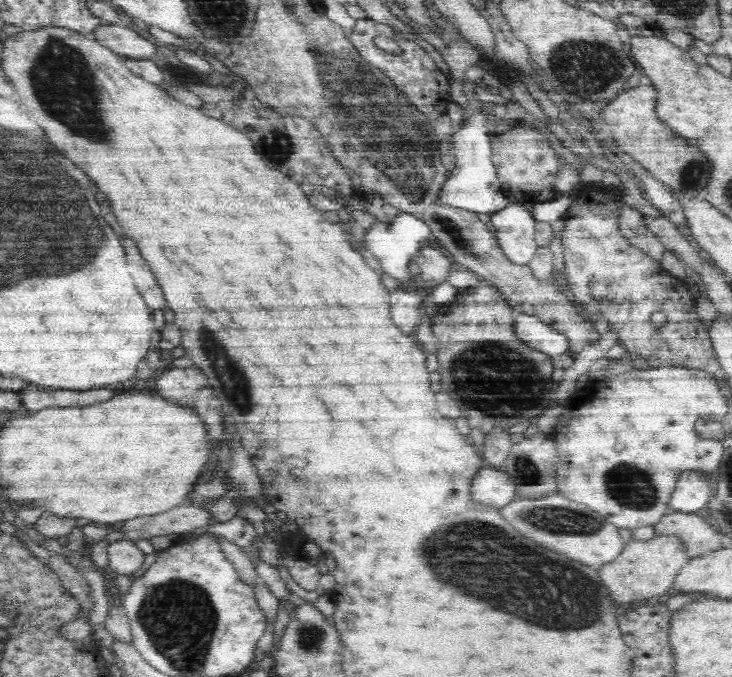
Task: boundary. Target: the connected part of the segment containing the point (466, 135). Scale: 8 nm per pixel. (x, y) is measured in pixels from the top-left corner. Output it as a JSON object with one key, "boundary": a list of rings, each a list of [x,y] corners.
{"boundary":[[[484,111],[469,114],[470,116],[466,115],[461,128],[453,134],[450,148],[456,155],[456,162],[454,168],[449,170],[442,186],[438,188],[435,204],[492,216],[498,210],[507,206],[507,201],[502,196],[500,176],[497,174],[491,159],[492,133],[488,130],[490,115],[484,114]]]}

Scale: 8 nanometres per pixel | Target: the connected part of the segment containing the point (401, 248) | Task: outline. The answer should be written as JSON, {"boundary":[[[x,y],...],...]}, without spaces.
{"boundary":[[[399,211],[392,222],[384,224],[384,222],[376,221],[365,232],[366,235],[362,236],[364,246],[366,246],[368,254],[372,258],[376,258],[376,262],[378,262],[376,268],[380,272],[387,274],[390,278],[395,278],[400,281],[400,284],[410,284],[410,286],[420,284],[419,279],[410,274],[408,267],[416,250],[420,248],[420,244],[433,241],[430,226],[424,222],[424,219],[418,219],[418,216],[412,213]]]}

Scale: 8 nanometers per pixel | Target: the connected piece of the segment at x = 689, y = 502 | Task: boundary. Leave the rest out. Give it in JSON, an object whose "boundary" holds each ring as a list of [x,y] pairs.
{"boundary":[[[684,471],[679,474],[675,488],[670,491],[668,509],[671,511],[694,513],[706,508],[711,500],[712,486],[704,479],[704,473]]]}

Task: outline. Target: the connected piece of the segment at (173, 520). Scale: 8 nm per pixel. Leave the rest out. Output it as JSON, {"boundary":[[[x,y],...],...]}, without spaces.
{"boundary":[[[178,504],[158,514],[144,514],[124,520],[121,531],[129,541],[150,540],[153,536],[177,533],[186,536],[193,531],[205,529],[208,511],[199,504]]]}

